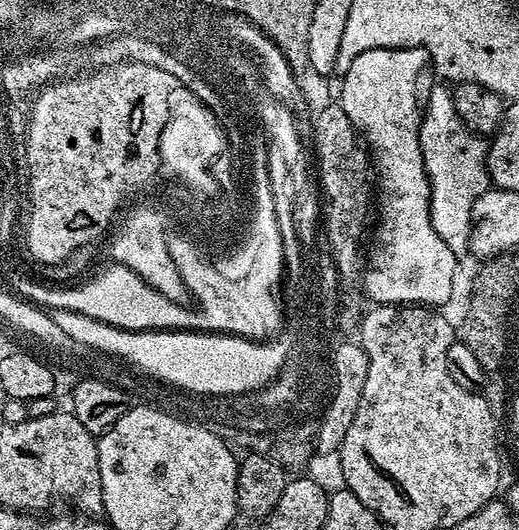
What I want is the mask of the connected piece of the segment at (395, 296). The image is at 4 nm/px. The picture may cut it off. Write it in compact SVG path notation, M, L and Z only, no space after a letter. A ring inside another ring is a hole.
M377 47L371 51L360 53L352 61L352 65L348 69L346 75L341 76L342 83L342 99L340 98L340 106L344 109L344 113L348 113L348 121L352 121L355 131L364 140L365 146L368 148L369 156L372 158L372 171L376 176L376 191L378 183L378 191L376 195L376 215L378 211L378 228L374 231L374 240L369 240L368 251L370 247L370 260L365 260L364 270L361 272L362 287L366 290L366 295L374 305L425 305L435 309L441 308L441 303L446 303L450 299L450 294L454 291L454 270L458 267L459 256L452 250L448 249L448 245L444 245L444 237L440 237L440 233L436 233L436 229L432 225L432 217L430 216L430 182L428 181L428 173L424 165L424 153L420 149L420 129L422 128L422 117L424 114L423 107L430 98L432 90L432 82L430 83L430 71L432 75L432 60L430 54L425 47Z

